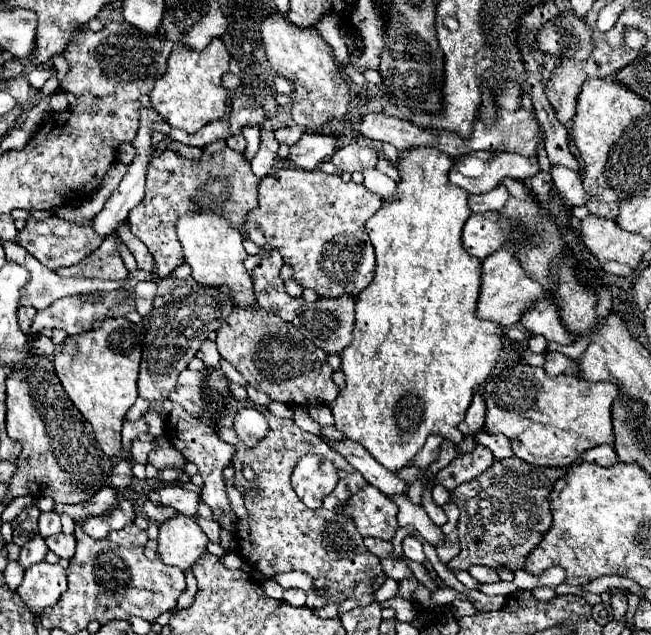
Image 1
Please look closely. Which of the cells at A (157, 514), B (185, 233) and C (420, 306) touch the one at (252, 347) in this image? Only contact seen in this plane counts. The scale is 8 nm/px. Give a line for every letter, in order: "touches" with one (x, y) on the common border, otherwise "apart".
A: apart
B: touches (244, 307)
C: touches (335, 397)

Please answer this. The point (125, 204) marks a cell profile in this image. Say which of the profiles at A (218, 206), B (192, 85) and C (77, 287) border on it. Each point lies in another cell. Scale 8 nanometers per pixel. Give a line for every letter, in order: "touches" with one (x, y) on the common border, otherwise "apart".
A: touches (144, 189)
B: touches (159, 113)
C: apart

